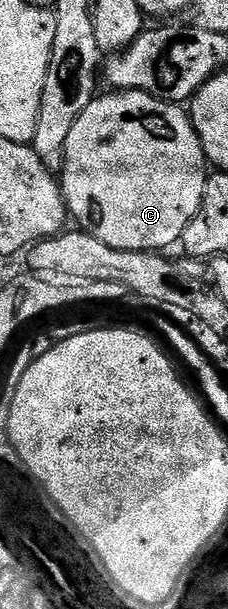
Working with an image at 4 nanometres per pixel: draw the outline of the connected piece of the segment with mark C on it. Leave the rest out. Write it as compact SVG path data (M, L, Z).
M108 90L97 95L95 100L82 110L78 121L74 122L66 140L66 158L60 169L61 188L64 194L64 202L68 207L69 215L79 223L83 231L89 232L98 242L106 242L106 246L114 246L114 250L134 250L135 252L160 252L168 250L171 244L181 243L186 226L198 214L202 206L202 198L206 190L206 182L210 175L209 165L206 163L204 147L198 138L195 126L192 125L192 117L181 105L171 104L169 100L160 100L149 92L122 92L119 90Z

